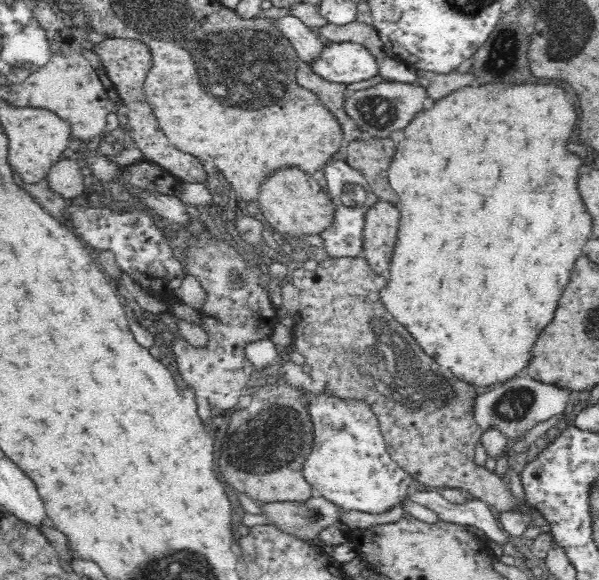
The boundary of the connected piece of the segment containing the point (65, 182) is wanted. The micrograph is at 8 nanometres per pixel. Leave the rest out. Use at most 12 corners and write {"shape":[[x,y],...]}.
{"shape":[[60,158],[49,170],[54,193],[79,197],[87,185],[79,161]]}

